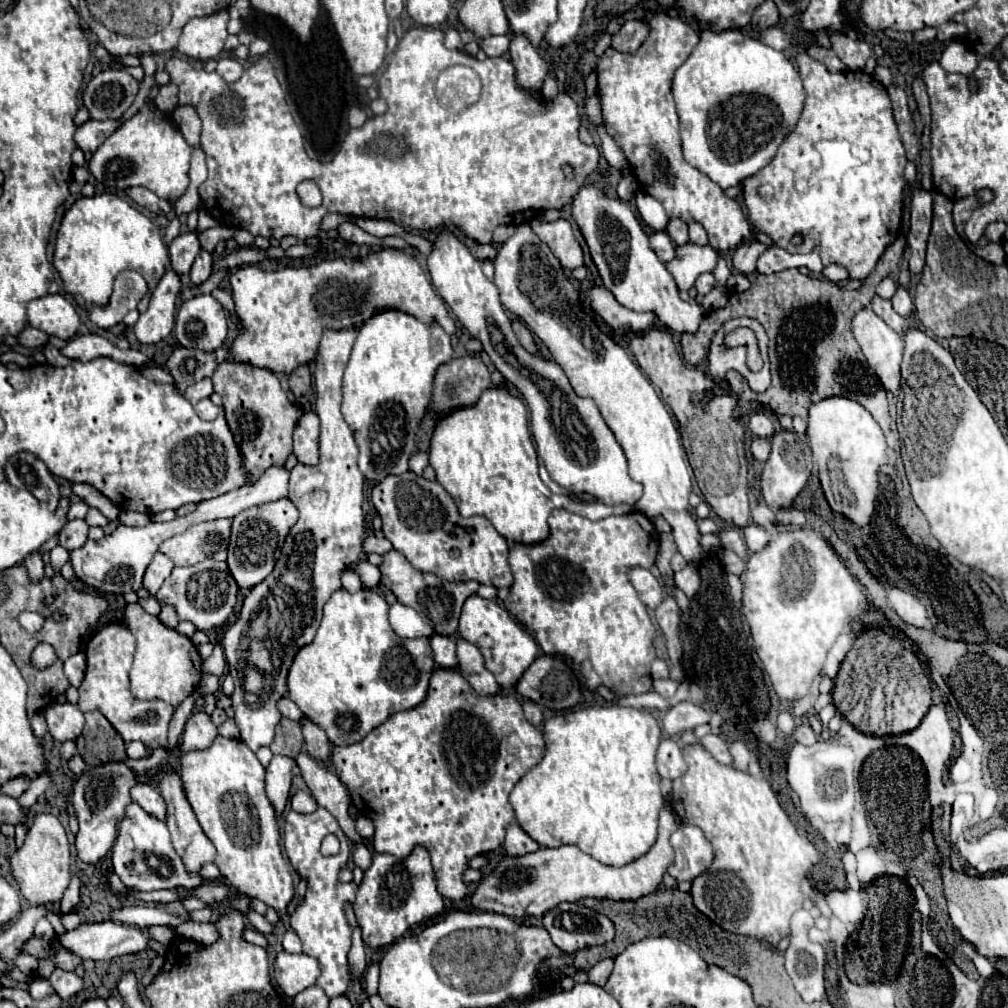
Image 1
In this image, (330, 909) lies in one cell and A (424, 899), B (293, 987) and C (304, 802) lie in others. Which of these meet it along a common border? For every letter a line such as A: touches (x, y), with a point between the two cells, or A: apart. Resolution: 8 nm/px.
A: touches (355, 895)
B: touches (318, 964)
C: touches (304, 813)

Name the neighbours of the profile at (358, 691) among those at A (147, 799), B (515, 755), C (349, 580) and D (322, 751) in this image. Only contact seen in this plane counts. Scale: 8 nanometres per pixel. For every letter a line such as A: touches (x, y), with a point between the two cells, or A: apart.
A: apart
B: touches (390, 715)
C: touches (350, 591)
D: touches (320, 726)

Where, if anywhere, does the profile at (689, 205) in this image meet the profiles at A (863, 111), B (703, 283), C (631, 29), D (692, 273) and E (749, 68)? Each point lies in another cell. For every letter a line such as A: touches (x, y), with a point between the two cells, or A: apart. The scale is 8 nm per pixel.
A: touches (746, 215)
B: apart
C: touches (639, 46)
D: touches (713, 249)
E: touches (679, 124)

